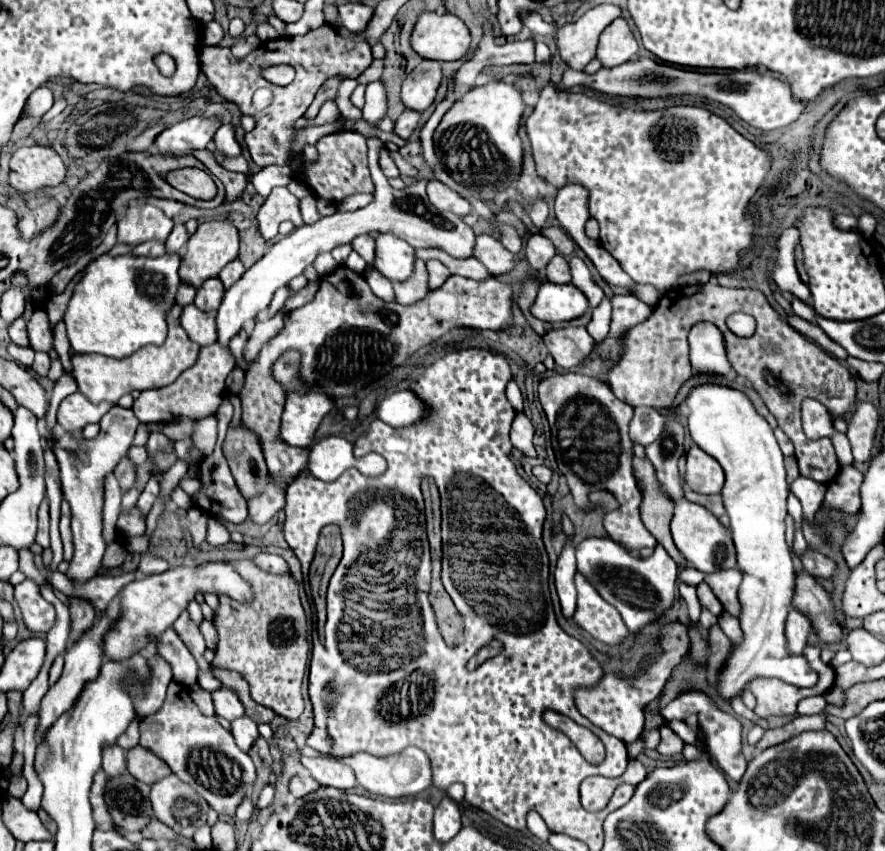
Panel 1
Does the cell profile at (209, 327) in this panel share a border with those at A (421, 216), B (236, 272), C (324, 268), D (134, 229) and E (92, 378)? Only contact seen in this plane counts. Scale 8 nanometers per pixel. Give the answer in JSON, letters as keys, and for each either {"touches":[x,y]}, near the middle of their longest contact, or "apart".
{"A":{"touches":[216,325]},"B":"apart","C":"apart","D":"apart","E":{"touches":[185,330]}}

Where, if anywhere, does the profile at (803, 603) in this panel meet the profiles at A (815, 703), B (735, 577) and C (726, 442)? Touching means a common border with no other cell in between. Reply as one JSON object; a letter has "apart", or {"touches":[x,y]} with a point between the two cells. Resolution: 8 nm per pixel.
{"A":"apart","B":"apart","C":{"touches":[793,589]}}

